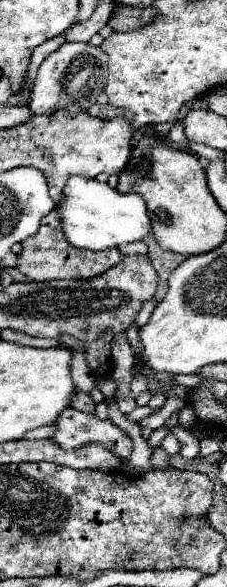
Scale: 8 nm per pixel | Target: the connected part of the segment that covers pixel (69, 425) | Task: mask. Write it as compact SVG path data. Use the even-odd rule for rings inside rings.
M67 408L63 410L63 416L59 416L55 426L57 430L51 434L51 440L55 440L55 444L63 450L73 450L85 444L101 444L121 460L131 456L131 438L111 420L99 420L95 414Z

